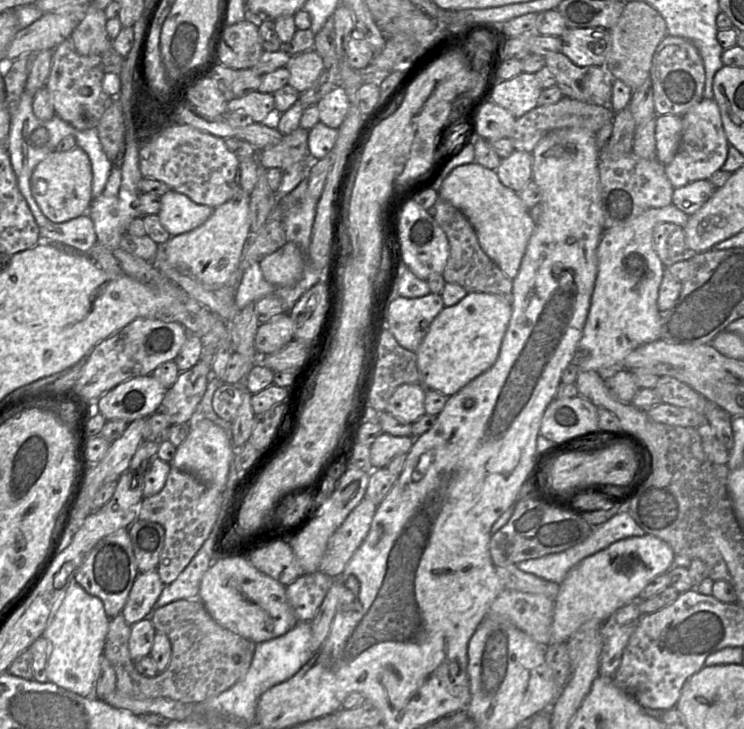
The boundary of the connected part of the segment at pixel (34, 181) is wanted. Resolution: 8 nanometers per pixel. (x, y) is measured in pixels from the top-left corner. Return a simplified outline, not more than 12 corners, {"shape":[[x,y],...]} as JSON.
{"shape":[[78,146],[34,169],[31,193],[63,223],[87,214],[92,169]]}

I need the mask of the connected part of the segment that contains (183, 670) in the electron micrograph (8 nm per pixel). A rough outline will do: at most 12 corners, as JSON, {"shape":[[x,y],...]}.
{"shape":[[198,599],[150,615],[167,635],[165,671],[146,677],[131,626],[109,620],[104,657],[116,690],[202,703],[247,673],[255,643]]}

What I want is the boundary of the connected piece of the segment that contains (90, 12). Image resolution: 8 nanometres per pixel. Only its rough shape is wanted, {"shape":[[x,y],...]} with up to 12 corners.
{"shape":[[89,6],[70,35],[82,55],[110,46],[104,10]]}

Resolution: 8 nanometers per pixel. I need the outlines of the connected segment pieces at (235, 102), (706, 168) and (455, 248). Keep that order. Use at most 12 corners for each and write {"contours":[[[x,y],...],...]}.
{"contours":[[[254,91],[227,103],[253,123],[273,125],[273,94]],[[702,99],[682,116],[665,173],[674,188],[709,179],[728,155],[719,107]],[[440,196],[433,216],[450,253],[442,276],[512,305],[512,280],[467,217]]]}

